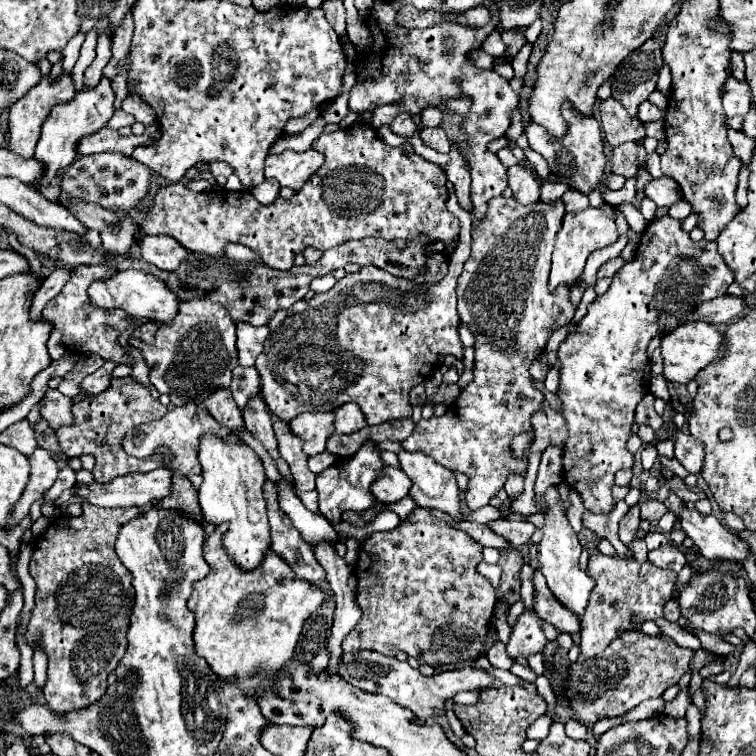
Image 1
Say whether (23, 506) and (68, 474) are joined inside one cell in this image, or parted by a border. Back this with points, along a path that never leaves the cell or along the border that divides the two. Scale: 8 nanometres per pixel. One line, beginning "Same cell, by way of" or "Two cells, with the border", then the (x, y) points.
Two cells, with the border (43, 497), (43, 495), (56, 482), (61, 467)

